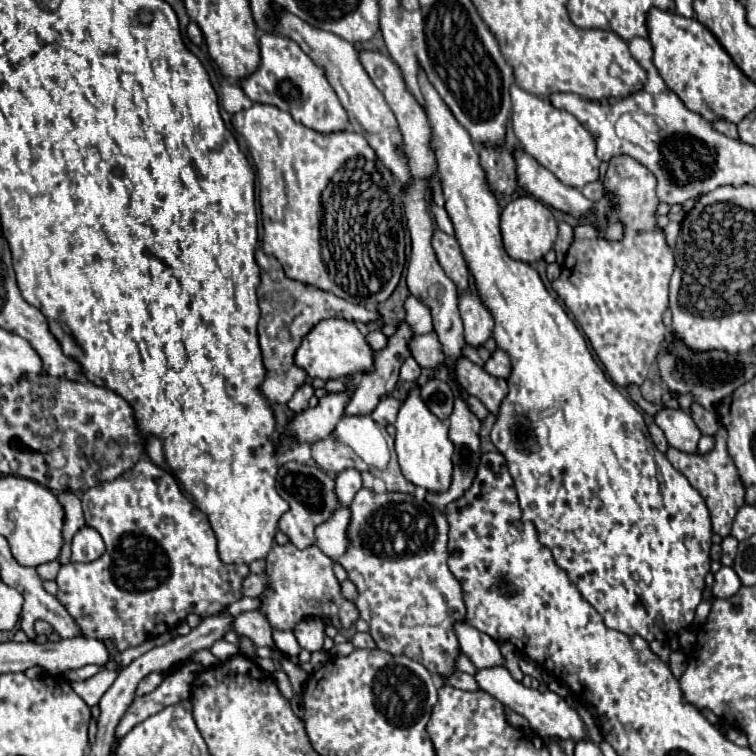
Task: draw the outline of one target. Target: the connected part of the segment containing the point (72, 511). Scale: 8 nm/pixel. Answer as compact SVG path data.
M63 491L63 493L59 493L59 495L57 495L57 501L59 501L59 505L63 507L64 511L64 545L59 556L59 563L61 563L61 565L65 565L65 563L70 562L71 540L73 535L79 527L84 527L86 523L82 503L77 495L71 493L71 491Z

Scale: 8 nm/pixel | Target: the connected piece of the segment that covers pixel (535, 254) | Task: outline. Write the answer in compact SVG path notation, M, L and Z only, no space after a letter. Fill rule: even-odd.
M517 197L513 199L501 213L501 233L503 233L503 245L509 257L533 263L543 259L547 251L551 251L555 239L557 239L557 221L549 207L545 207L535 197Z

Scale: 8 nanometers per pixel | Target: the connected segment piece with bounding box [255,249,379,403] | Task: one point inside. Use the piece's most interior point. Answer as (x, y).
(289, 310)

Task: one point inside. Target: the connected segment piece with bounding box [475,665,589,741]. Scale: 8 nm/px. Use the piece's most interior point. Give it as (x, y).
(548, 714)

